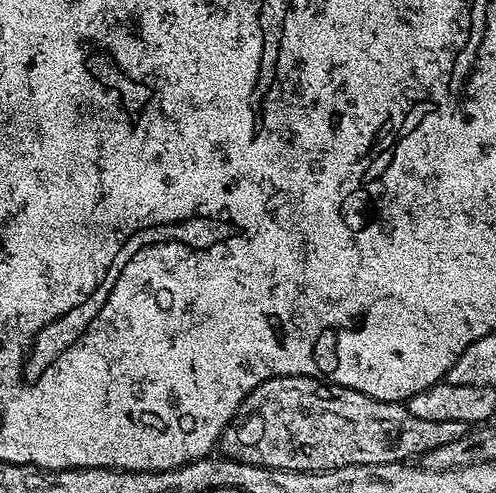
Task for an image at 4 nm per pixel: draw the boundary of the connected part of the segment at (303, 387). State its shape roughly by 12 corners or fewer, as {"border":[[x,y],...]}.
{"border":[[273,376],[221,435],[245,465],[395,464],[471,426]]}

